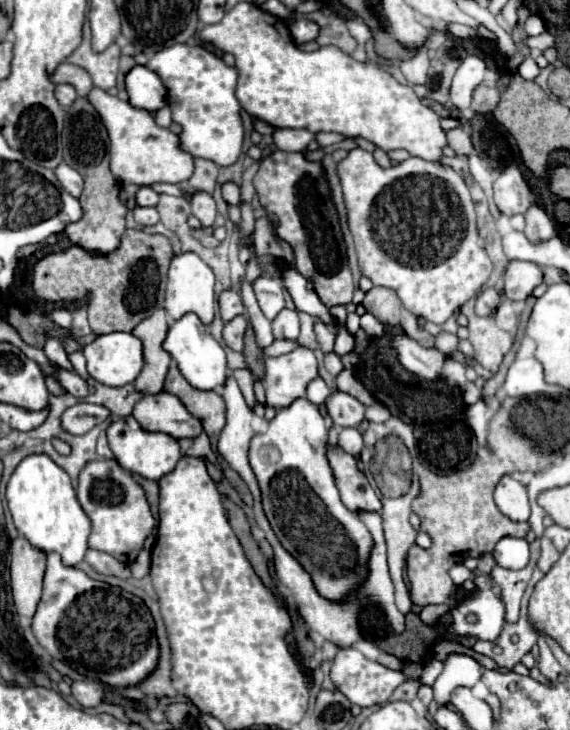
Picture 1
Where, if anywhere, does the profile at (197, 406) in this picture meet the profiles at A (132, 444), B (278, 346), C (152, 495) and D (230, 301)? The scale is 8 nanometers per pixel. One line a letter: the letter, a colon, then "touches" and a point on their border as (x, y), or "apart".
A: apart
B: apart
C: apart
D: apart

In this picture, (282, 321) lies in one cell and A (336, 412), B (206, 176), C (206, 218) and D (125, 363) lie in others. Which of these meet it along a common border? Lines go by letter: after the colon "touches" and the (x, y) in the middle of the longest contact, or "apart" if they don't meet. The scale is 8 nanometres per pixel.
A: apart
B: apart
C: apart
D: apart

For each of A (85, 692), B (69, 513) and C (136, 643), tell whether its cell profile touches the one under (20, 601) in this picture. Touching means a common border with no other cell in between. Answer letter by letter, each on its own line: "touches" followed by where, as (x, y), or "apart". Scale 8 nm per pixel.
A: apart
B: touches (32, 545)
C: touches (41, 587)

